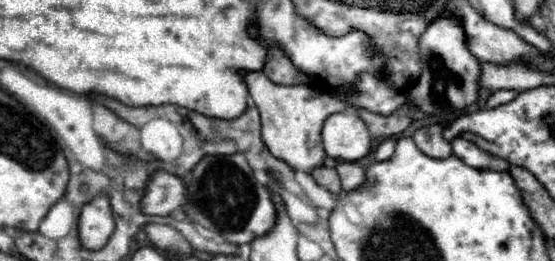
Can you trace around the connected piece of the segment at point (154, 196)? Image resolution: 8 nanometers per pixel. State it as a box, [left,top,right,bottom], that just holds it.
[141,171,187,215]

